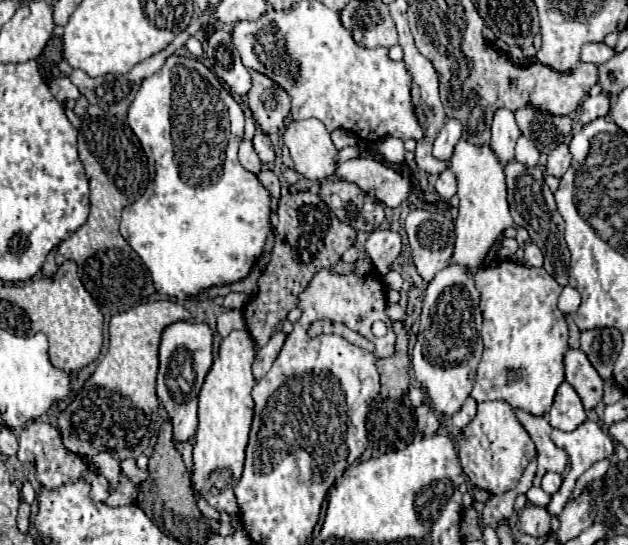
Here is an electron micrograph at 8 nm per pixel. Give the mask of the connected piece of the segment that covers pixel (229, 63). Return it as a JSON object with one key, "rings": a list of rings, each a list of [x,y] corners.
{"rings":[[[216,30],[208,38],[208,60],[212,62],[212,70],[216,76],[230,86],[232,92],[244,96],[250,90],[250,72],[240,62],[240,54],[236,52],[232,34],[226,30]]]}

